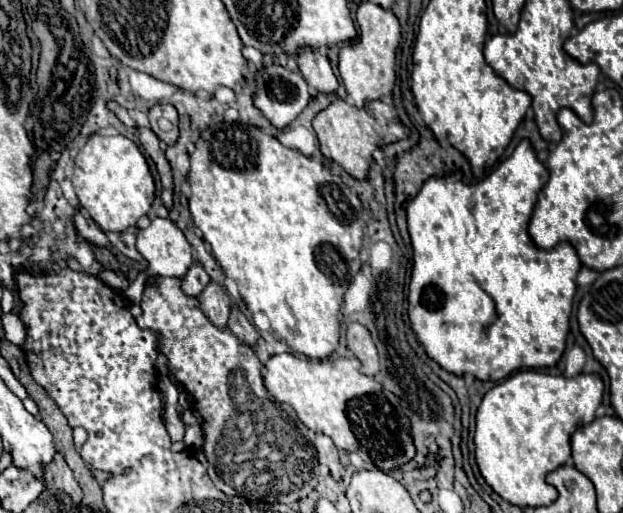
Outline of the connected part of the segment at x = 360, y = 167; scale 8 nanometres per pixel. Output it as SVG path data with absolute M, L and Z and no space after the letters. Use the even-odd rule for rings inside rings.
M335 99L329 109L321 111L313 119L313 129L321 143L321 153L341 165L351 177L365 181L369 175L369 167L373 163L373 151L383 145L401 141L409 137L409 129L399 121L395 109L383 101L371 101L365 109L357 109L343 99Z

